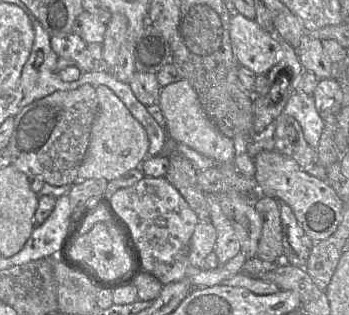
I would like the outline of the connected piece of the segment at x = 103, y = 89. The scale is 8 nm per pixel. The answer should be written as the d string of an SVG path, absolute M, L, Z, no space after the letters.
M105 85L95 87L98 111L92 123L88 146L77 173L77 180L117 179L140 165L148 155L149 139L144 127Z

